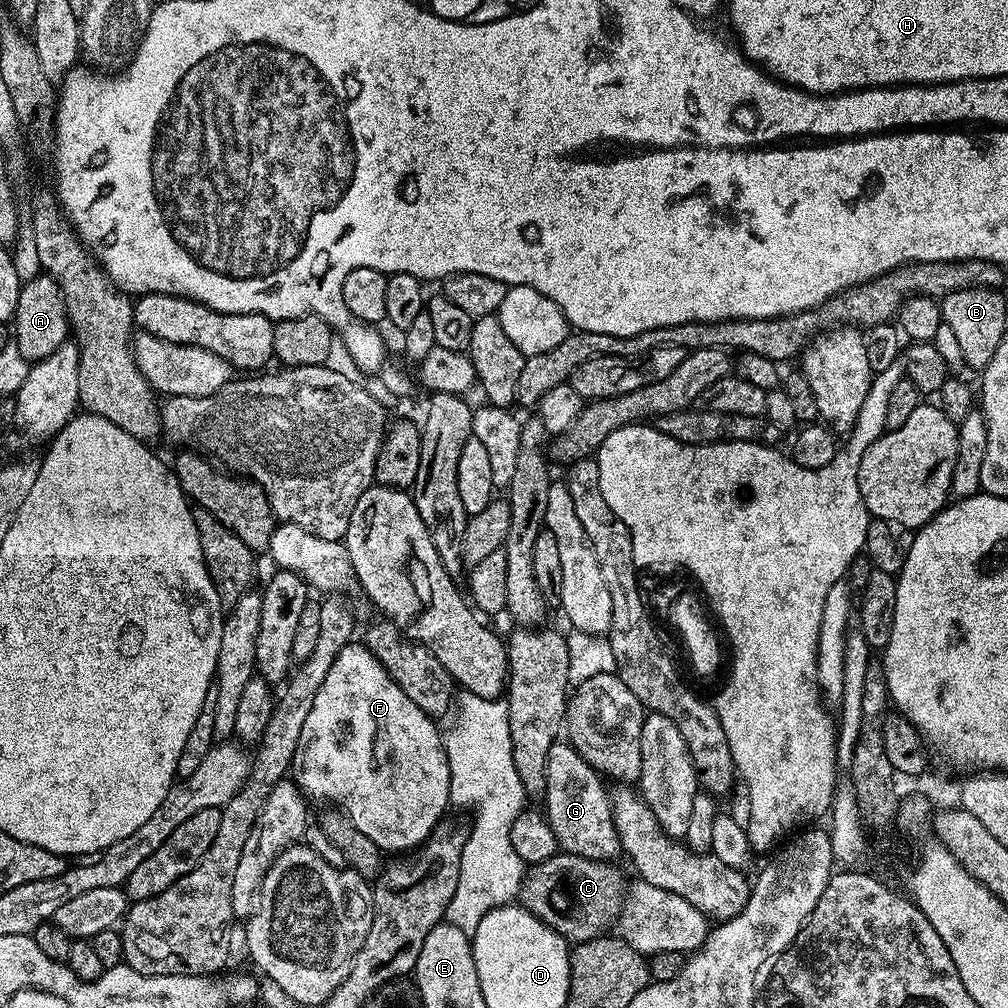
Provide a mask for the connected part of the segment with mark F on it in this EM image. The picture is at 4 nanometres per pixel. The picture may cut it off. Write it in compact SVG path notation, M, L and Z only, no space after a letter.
M353 642L347 644L338 654L338 658L334 658L334 664L330 666L330 674L326 674L326 678L322 681L322 690L318 690L318 695L314 697L314 706L310 710L310 715L306 717L306 723L302 726L302 734L298 738L298 750L292 759L290 769L291 779L309 801L315 800L333 800L335 807L342 810L343 815L358 830L362 830L362 834L366 834L366 838L370 838L370 842L374 842L376 847L385 853L396 852L392 854L404 854L409 850L415 850L432 835L437 824L441 823L444 811L448 808L448 795L453 795L452 787L452 765L450 756L444 753L446 749L445 741L442 739L442 732L436 729L437 721L433 717L428 716L418 708L399 688L398 682L392 678L387 670L383 668L382 662L365 647L363 643Z

